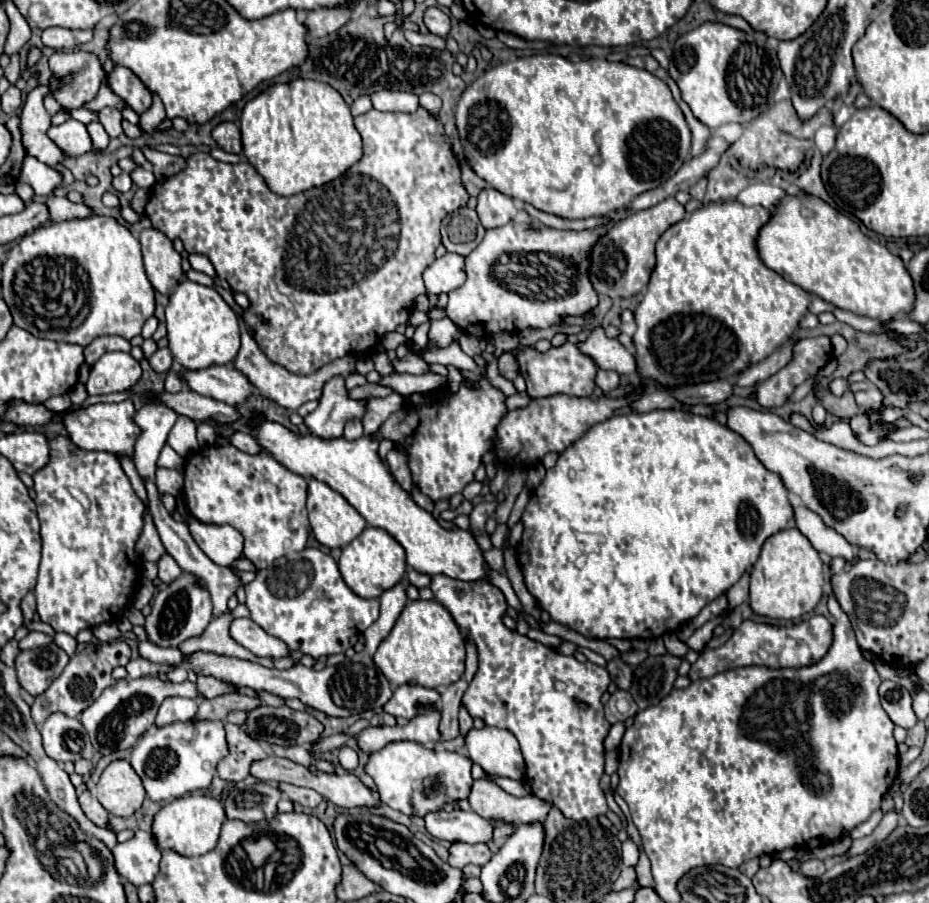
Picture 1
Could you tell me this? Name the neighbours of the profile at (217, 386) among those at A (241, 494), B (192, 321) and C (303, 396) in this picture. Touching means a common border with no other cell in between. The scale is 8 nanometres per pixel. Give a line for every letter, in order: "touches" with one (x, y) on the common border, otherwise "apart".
A: apart
B: touches (204, 367)
C: touches (244, 375)

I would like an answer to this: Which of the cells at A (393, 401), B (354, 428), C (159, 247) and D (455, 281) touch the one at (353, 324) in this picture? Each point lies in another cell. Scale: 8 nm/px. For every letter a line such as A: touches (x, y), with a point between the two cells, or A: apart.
A: apart
B: apart
C: touches (162, 233)
D: touches (422, 276)

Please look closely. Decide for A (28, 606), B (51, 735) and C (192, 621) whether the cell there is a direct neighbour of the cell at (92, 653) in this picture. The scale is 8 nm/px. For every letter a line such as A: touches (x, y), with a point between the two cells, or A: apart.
A: apart
B: touches (58, 711)
C: apart

